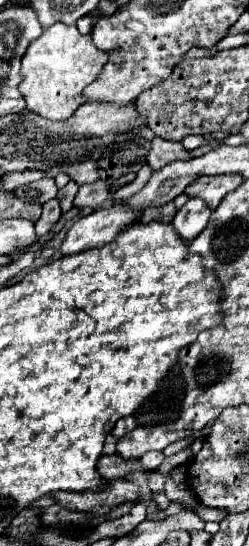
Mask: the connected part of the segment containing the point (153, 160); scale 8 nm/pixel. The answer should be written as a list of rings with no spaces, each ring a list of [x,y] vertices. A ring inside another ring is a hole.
[[[156,138],[156,140],[152,140],[148,164],[152,170],[158,170],[164,164],[170,164],[174,160],[190,160],[190,158],[192,158],[192,154],[186,152],[182,142],[170,142],[164,138]]]

